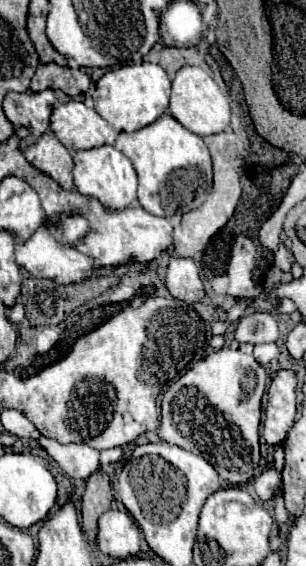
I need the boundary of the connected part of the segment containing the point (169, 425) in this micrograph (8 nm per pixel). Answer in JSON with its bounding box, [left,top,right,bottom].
[158,348,268,484]

